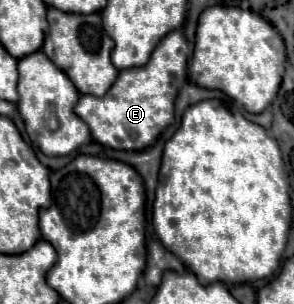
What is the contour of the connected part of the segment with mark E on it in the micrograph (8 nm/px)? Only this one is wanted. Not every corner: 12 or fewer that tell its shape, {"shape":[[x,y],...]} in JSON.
{"shape":[[169,32],[143,68],[73,108],[93,140],[145,150],[173,124],[191,50]]}

